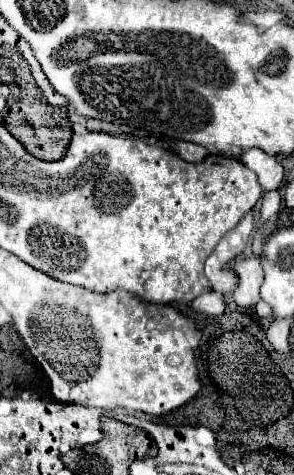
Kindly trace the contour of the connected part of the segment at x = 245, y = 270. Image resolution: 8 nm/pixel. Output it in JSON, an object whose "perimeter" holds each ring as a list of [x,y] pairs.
{"perimeter":[[[256,256],[238,258],[234,264],[234,274],[238,276],[238,286],[234,288],[234,302],[242,308],[250,308],[260,300],[260,286],[264,280],[262,264]]]}

